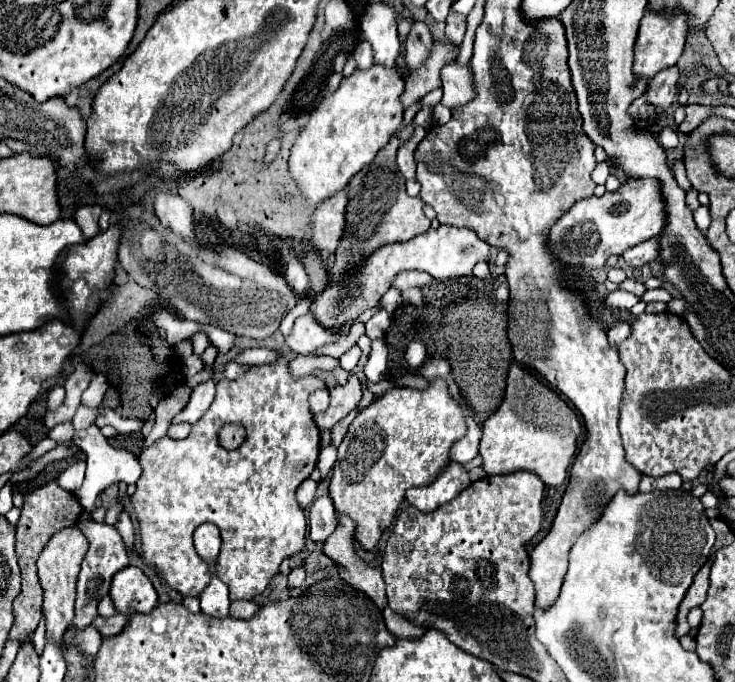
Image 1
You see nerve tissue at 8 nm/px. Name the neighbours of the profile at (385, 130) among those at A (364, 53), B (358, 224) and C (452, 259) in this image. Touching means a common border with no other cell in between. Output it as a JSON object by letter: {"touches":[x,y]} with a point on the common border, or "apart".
{"A":{"touches":[365,69]},"B":{"touches":[371,161]},"C":"apart"}

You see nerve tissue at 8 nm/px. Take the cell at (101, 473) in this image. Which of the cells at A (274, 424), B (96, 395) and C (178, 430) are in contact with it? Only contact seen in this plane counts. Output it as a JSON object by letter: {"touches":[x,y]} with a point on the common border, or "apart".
{"A":{"touches":[140,468]},"B":"apart","C":"apart"}

